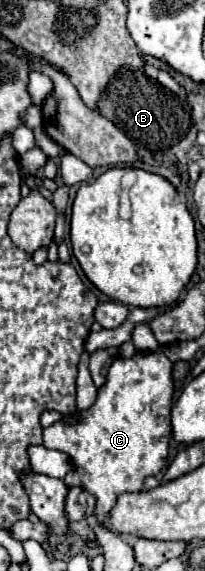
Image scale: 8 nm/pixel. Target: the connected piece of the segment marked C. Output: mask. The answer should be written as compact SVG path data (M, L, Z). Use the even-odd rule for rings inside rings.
M162 349L152 353L136 353L132 359L114 359L106 383L98 389L98 399L88 411L80 411L80 423L70 427L68 423L56 423L44 429L44 447L58 449L72 457L72 465L82 479L82 487L96 497L96 519L104 521L108 511L114 507L116 499L124 491L142 491L142 481L148 475L158 475L166 465L168 443L170 443L170 409L174 399L172 379L172 361L164 355Z

